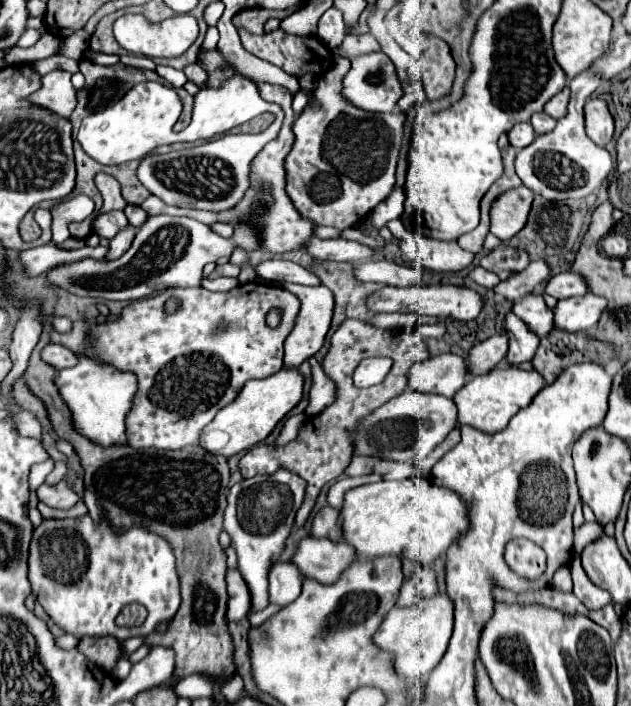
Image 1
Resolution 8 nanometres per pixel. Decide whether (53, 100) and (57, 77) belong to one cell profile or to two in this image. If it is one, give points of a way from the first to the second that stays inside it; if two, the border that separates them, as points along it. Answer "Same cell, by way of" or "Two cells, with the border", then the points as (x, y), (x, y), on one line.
Same cell, by way of (59, 89)

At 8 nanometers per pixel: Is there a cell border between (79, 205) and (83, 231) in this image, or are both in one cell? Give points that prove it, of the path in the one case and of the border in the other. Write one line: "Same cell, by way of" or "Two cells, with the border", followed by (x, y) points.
Two cells, with the border (72, 237), (71, 233), (69, 232), (69, 224), (71, 224), (71, 222), (83, 222), (85, 218), (91, 216)

